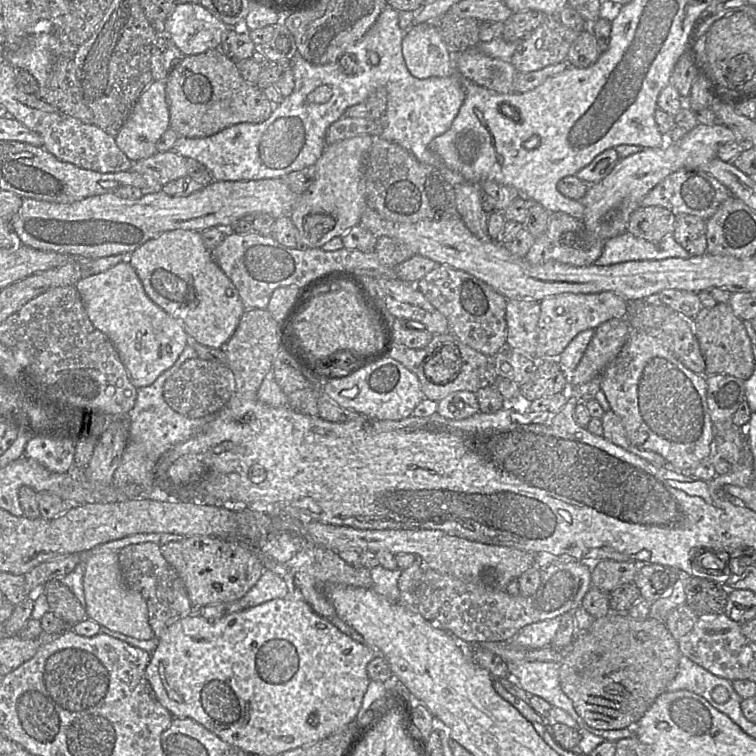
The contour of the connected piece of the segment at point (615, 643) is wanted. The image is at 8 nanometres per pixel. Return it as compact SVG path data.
M610 612L595 619L586 632L578 633L567 648L567 655L560 663L560 686L588 726L597 730L633 728L675 678L681 655L678 641L664 622L650 617L639 620L628 613Z

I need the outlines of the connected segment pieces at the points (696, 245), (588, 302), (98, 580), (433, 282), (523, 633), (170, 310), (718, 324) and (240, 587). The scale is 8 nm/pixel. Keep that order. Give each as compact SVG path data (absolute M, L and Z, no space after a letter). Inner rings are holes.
M689 214L676 215L673 236L692 256L707 253L706 224L703 219Z
M613 292L595 294L562 294L540 302L537 355L540 359L557 359L580 332L596 329L613 318L626 318L628 302Z
M104 551L90 554L85 559L83 588L87 617L112 631L139 639L155 638L149 624L147 603L140 593L130 589L124 582L119 553Z
M438 265L417 288L448 321L449 333L474 350L493 357L507 346L507 299L485 282L449 265Z
M561 616L529 624L523 627L510 641L516 647L540 649L550 646L559 628Z
M164 232L133 251L130 264L149 298L181 324L191 341L221 349L233 335L245 308L236 287L206 249L201 233Z
M717 303L713 308L702 311L692 320L692 326L705 360L705 377L724 374L743 381L754 372L755 360L750 338L743 321L735 316L729 304Z
M209 536L185 537L162 545L161 552L182 579L195 612L210 604L240 600L265 570L257 555L257 548L247 541Z

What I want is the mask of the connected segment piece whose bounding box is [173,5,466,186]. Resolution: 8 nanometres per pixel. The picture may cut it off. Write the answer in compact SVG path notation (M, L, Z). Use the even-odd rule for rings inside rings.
M386 6L383 11L378 16L377 20L374 22L374 24L368 29L368 31L349 49L347 49L335 62L329 63L326 65L315 65L307 60L305 60L300 53L296 52L296 54L290 59L290 69L293 72L294 76L294 89L293 92L288 96L285 97L284 100L278 104L274 105L273 112L270 115L270 117L261 123L239 123L232 125L230 127L227 127L223 129L222 131L209 136L205 138L185 138L180 137L176 144L173 147L173 151L177 154L186 157L191 158L199 163L201 163L205 168L210 172L211 176L213 177L214 181L254 181L254 180L264 180L264 179L283 179L285 176L287 176L289 173L294 171L300 171L304 168L313 167L317 160L320 158L320 156L323 153L323 150L326 146L325 144L325 136L328 131L328 128L336 122L338 119L340 119L342 116L344 116L345 111L362 102L365 102L369 95L374 92L379 87L385 87L387 92L387 109L385 114L378 120L381 120L383 122L383 131L380 134L380 138L387 140L389 142L397 143L398 145L402 146L404 149L409 151L412 155L415 156L417 160L420 162L423 162L428 165L432 165L436 167L441 174L444 176L444 178L453 186L456 186L458 184L465 183L464 177L459 174L458 172L452 171L448 169L442 159L431 150L431 142L438 136L444 134L446 131L450 129L450 127L453 124L453 121L455 120L456 116L459 113L459 110L464 102L465 99L465 91L462 84L462 79L460 73L456 73L449 77L429 77L425 79L420 79L414 77L408 70L406 63L403 58L402 54L402 40L404 36L404 32L401 30L399 26L399 17L398 17L398 11L390 6ZM321 85L328 85L332 89L332 96L329 99L328 102L324 104L313 104L308 103L307 98L308 96L319 86Z

